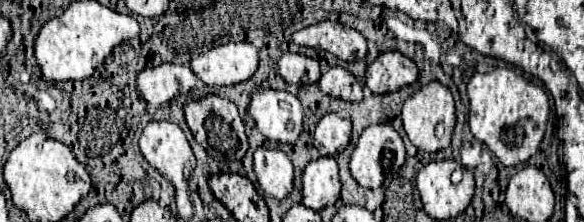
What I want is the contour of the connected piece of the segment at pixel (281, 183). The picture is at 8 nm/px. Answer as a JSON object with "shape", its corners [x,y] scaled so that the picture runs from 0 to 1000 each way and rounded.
{"shape":[[[442,671],[435,689],[435,779],[449,860],[469,896],[483,905],[503,851],[500,725],[476,671]]]}

